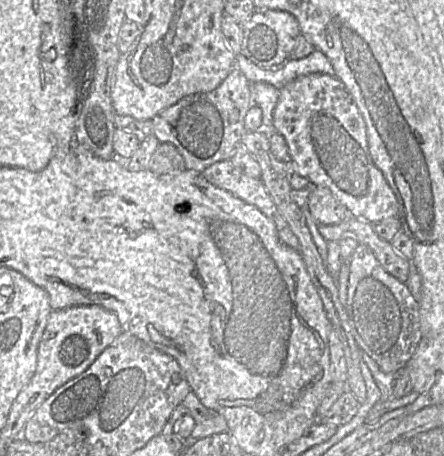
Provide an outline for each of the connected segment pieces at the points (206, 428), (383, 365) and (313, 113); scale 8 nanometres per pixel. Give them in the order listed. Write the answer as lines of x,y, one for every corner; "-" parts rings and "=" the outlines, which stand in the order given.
190,391
181,404
190,411
194,418
194,429
191,433
193,439
199,440
227,432
228,427
224,417
215,410
205,407
194,392
=
359,244
349,260
348,298
346,312
354,340
359,349
371,357
385,373
400,373
415,353
422,334
419,305
405,283
386,272
372,250
=
311,73
300,76
283,86
280,89
278,102
273,112
273,125
276,132
282,135
286,140
291,160
297,165
298,173
301,176
307,178
313,186
328,188
336,197
338,202
346,208
349,216
365,220
373,225
386,218
398,216
398,201
396,199
396,196
390,188
389,184
387,183
382,172
375,166
371,158
368,148
367,128
364,118
360,113
351,94
349,93
345,85
336,76
330,76
328,74
320,73

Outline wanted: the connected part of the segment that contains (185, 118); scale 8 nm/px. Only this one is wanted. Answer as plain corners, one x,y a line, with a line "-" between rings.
236,66
213,91
188,95
157,114
151,120
153,134
160,143
168,142
178,149
184,158
187,170
202,173
216,162
229,160
236,149
242,145
241,139
245,133
245,117
251,106
250,81

